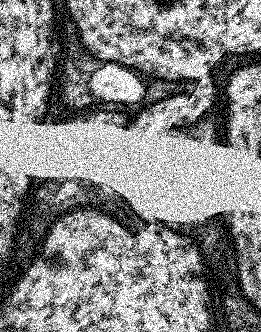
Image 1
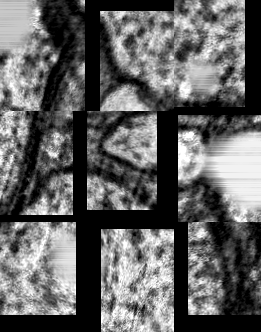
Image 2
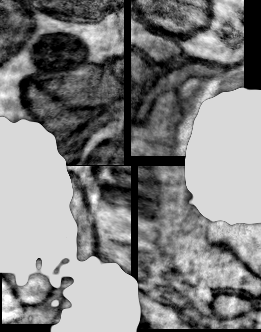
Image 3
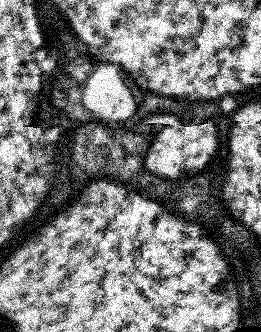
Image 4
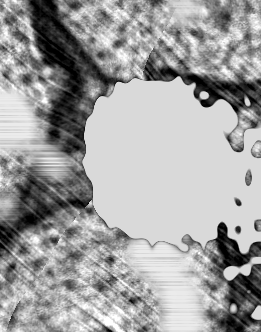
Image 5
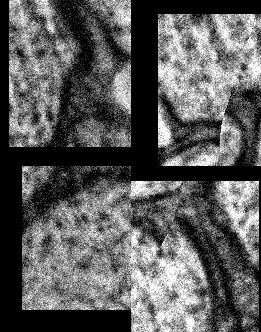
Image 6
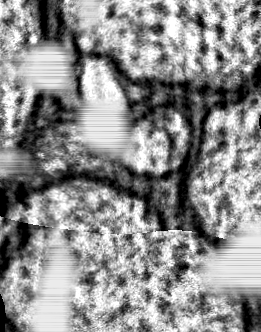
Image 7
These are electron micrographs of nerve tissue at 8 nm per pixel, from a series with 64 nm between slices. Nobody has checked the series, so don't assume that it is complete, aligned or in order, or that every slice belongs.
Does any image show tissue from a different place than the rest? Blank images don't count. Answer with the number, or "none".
3

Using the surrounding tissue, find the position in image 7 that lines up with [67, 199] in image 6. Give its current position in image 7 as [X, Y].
[25, 202]

